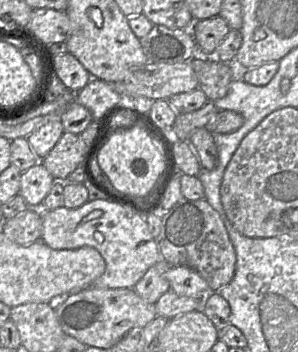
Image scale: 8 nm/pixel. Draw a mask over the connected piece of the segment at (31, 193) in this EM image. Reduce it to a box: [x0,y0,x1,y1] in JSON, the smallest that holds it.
[19,161,57,208]

